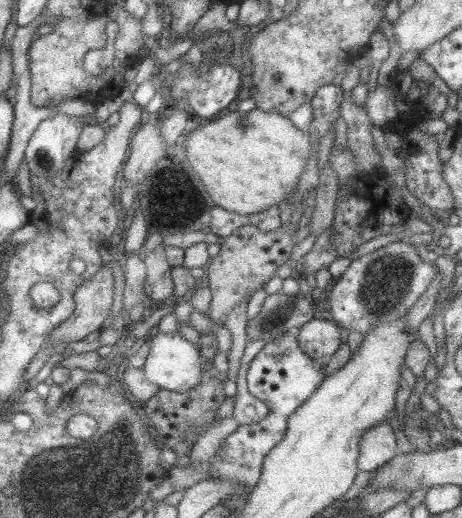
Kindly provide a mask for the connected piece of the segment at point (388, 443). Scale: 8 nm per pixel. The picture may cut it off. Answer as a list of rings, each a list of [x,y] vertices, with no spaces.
[[[384,421],[373,428],[366,429],[362,433],[362,440],[358,441],[358,467],[359,471],[374,471],[389,461],[398,454],[396,446],[396,436],[394,429],[388,421]]]

